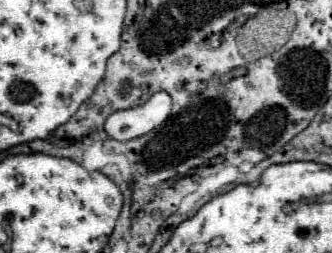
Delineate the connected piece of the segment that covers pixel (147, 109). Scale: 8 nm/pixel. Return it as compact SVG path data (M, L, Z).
M166 91L154 93L144 105L132 107L126 111L112 113L104 124L109 137L116 141L130 141L136 137L146 135L154 127L166 121L172 109L172 99Z

